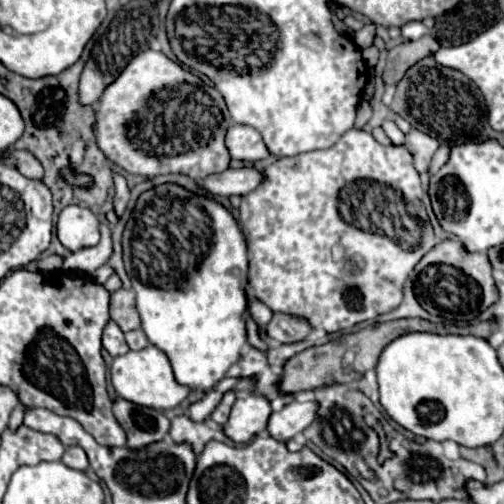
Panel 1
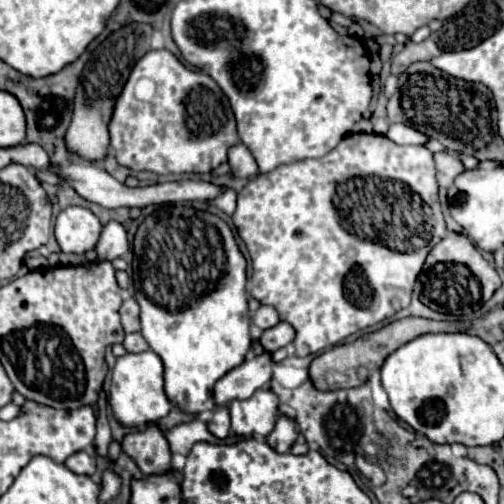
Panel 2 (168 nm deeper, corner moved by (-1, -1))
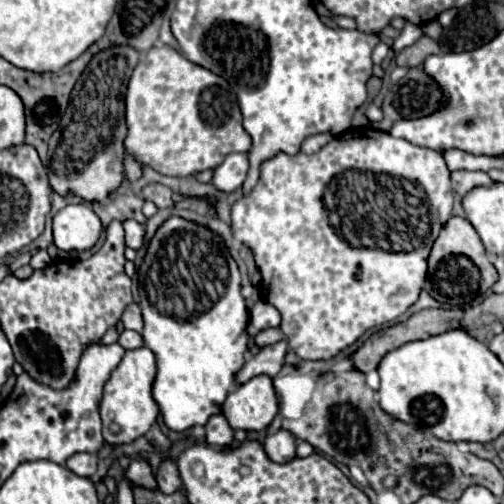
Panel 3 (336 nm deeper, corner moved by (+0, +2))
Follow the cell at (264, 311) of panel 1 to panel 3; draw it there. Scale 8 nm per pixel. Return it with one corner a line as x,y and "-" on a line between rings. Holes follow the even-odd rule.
259,300
251,306
251,324
257,330
265,330
265,328
279,328
281,324
281,314
277,312
277,308
273,308
269,302

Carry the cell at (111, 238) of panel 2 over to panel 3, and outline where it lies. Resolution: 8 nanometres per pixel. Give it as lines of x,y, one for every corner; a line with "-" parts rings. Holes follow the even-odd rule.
127,220
123,224
125,224
125,240
127,240
127,246
139,250
143,246
143,242
145,242
145,226
139,224
139,222
135,222
135,220

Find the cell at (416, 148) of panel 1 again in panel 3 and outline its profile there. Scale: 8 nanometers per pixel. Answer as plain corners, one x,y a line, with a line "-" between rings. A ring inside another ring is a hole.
467,170
451,172
451,182
453,182
453,190
459,196
465,196
467,192
479,186
493,186
493,180
487,176
487,172
467,172

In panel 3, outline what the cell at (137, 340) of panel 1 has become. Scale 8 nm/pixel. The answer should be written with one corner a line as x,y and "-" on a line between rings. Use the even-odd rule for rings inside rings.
123,330
121,336
119,336
119,344
121,344
125,350
135,350
135,348
141,348
141,346
143,346
143,338
141,338
139,332

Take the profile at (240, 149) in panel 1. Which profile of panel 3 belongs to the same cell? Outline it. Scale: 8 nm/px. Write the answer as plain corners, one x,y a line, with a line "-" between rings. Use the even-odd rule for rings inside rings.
229,154
213,172
213,186
219,190
219,192
233,192
237,190
245,176
247,176
247,170
249,170
249,160
247,160
247,154

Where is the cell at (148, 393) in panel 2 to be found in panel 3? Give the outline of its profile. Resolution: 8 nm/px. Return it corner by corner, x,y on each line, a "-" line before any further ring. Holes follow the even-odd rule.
147,348
127,350
121,364
113,370
109,382
103,390
101,400
101,420
103,420
103,438
111,446
131,444
139,436
143,436
159,414
159,406
151,396
151,386
155,380
155,354

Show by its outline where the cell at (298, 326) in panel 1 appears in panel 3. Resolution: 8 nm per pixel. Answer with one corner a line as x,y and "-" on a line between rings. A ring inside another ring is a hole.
267,328
267,330
261,330
261,332
255,336
255,344
257,344
259,348
265,348
265,346
275,344
275,342
279,342
279,340
283,340
279,328

